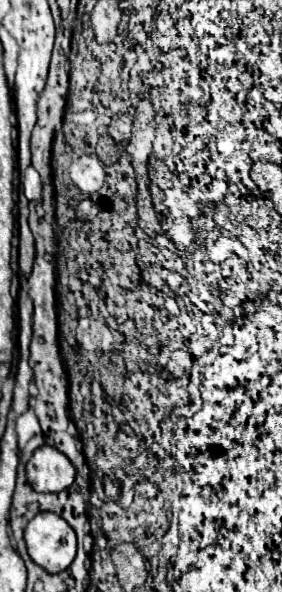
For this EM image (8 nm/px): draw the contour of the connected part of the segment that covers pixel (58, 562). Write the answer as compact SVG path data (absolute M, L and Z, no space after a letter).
M44 511L28 521L24 539L32 561L48 573L60 573L74 561L76 533L56 513Z

